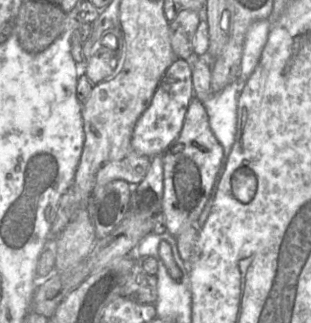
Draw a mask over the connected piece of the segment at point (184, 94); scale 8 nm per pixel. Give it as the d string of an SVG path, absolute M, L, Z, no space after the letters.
M176 59L164 73L149 107L135 124L131 139L134 150L150 158L163 155L178 138L193 98L194 88L190 61Z

